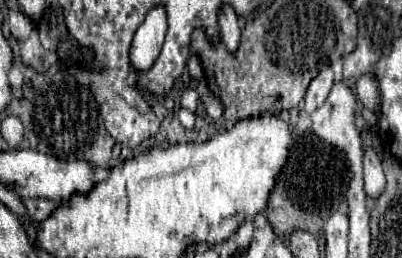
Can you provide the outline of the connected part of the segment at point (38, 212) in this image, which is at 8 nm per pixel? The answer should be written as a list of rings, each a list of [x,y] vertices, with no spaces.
[[[24,199],[24,207],[28,211],[28,217],[34,223],[40,223],[54,211],[56,203],[52,203],[50,199]]]

